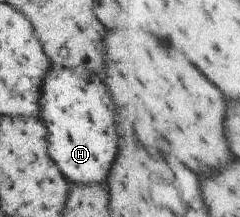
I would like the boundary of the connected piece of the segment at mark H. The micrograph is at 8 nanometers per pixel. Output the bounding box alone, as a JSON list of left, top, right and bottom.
[38,68,118,184]

